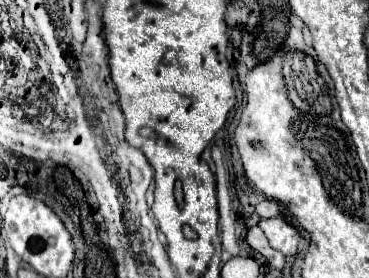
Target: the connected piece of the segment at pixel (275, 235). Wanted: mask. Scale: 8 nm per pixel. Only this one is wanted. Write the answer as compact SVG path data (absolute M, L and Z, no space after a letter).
M283 216L261 220L259 226L261 226L261 230L265 232L269 244L271 244L275 250L283 252L285 256L295 256L295 254L297 254L301 234L299 234L297 228L293 228L289 222L285 222Z

